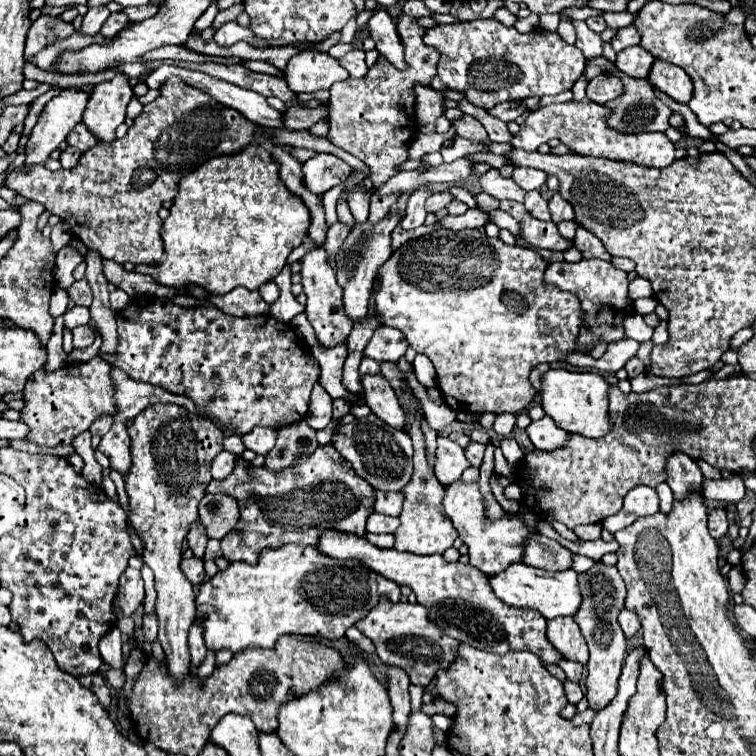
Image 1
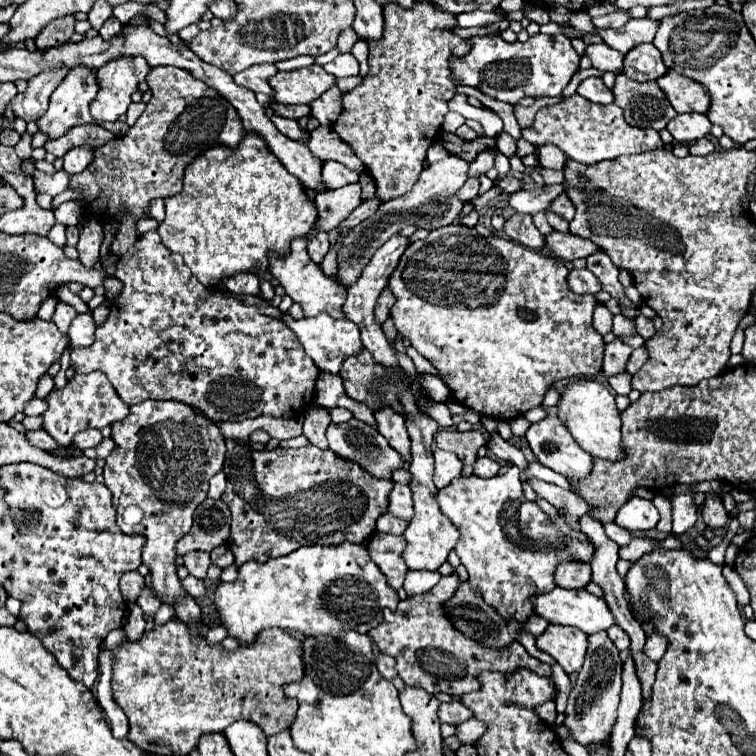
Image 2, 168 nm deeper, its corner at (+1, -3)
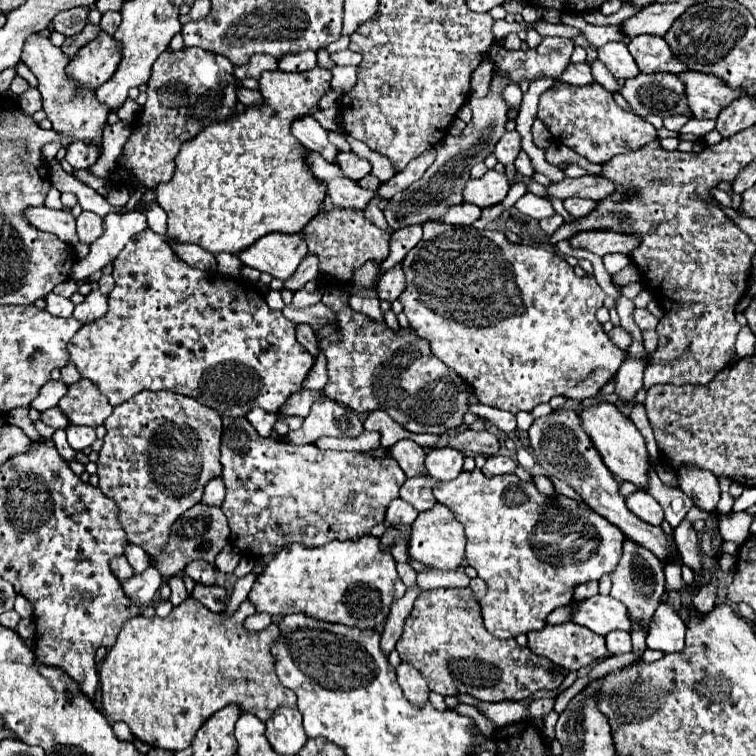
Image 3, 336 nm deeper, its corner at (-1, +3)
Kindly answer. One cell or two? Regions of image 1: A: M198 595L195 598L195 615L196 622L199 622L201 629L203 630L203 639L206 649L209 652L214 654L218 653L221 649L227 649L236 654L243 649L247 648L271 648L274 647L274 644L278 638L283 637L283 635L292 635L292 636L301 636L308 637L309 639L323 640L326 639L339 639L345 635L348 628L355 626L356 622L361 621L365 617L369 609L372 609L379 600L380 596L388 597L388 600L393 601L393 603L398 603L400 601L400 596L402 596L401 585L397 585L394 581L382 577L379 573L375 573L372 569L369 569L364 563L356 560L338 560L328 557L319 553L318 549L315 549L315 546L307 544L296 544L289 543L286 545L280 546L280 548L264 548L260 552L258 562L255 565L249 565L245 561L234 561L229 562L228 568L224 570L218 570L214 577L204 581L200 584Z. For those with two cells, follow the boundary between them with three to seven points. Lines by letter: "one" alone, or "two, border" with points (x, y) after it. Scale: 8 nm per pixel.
A: one

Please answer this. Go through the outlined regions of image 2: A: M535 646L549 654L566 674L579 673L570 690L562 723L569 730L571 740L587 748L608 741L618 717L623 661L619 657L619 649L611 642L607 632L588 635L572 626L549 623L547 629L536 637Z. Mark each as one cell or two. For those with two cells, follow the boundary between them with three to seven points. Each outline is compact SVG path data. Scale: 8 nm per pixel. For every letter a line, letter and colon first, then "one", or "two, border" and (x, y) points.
A: two, border (588, 635), (587, 649), (579, 671)

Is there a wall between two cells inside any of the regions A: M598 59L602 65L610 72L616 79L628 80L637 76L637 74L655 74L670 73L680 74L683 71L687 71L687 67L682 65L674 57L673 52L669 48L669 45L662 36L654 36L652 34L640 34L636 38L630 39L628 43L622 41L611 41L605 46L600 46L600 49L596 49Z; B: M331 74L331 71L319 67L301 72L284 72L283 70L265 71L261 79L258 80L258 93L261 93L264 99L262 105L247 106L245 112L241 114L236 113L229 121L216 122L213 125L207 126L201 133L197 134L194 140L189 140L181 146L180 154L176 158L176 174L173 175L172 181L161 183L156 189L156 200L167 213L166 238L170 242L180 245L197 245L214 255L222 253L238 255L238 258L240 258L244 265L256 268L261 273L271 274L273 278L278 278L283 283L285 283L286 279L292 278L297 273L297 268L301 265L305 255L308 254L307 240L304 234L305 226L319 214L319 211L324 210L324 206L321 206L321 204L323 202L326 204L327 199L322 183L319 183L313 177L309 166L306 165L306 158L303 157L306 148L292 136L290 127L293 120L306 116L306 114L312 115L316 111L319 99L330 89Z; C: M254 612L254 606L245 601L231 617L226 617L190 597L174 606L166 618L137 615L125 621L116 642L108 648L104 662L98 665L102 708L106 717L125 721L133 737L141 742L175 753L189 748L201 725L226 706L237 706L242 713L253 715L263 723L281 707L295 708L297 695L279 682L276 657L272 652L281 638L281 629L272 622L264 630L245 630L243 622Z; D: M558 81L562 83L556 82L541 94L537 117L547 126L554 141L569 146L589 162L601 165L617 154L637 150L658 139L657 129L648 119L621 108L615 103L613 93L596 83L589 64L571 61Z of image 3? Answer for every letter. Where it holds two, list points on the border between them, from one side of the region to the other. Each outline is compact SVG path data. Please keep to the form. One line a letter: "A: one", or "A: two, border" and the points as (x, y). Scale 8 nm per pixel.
A: two, border (628, 43), (627, 49), (640, 72)
B: two, border (303, 231), (295, 233), (273, 231), (237, 254)
C: one
D: two, border (562, 83), (565, 82), (575, 86), (595, 83)

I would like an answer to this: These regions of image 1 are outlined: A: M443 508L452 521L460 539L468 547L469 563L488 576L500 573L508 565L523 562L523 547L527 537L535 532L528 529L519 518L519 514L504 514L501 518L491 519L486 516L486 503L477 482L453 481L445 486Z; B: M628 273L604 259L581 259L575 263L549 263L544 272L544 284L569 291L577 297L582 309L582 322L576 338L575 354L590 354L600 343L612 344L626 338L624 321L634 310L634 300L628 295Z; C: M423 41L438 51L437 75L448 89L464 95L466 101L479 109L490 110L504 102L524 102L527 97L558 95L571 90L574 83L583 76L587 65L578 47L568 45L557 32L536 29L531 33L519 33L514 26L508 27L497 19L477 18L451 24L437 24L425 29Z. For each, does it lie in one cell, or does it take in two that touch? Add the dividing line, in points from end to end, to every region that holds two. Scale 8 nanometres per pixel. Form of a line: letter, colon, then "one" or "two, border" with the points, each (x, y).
A: one
B: one
C: one

